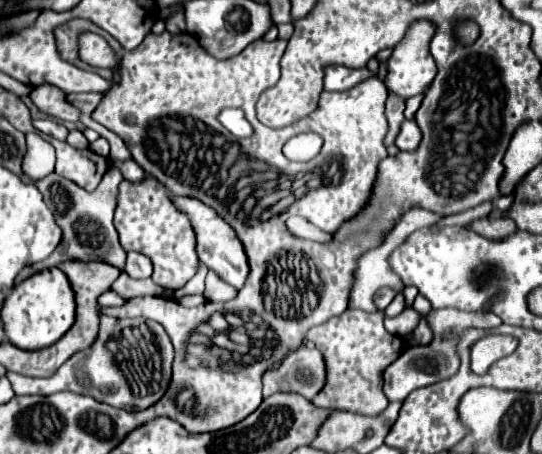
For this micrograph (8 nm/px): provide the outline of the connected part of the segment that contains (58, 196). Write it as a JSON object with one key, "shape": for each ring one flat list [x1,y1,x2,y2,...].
{"shape":[[112,167,106,172,103,181,99,183,99,187,95,191,85,191,79,185,75,185,73,181,69,181,57,173,51,173,35,183,43,195,43,201,47,203,47,207,55,215,57,225,63,231,61,245,49,257,53,261,43,263,45,269,53,267,55,263,63,263,65,259,81,259,81,261,97,259,97,261,105,261,117,269,123,269,125,251,119,245,119,237,113,227,113,213,115,213,115,205,117,205,117,187,119,187,121,179,123,179,123,175,117,168]]}

